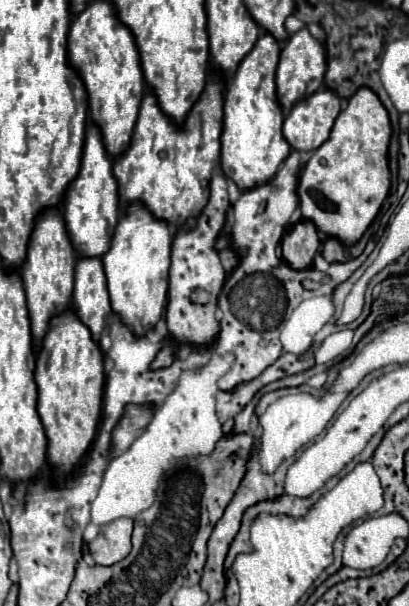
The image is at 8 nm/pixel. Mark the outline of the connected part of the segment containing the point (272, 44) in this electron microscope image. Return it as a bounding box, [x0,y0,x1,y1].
[220,35,290,191]

